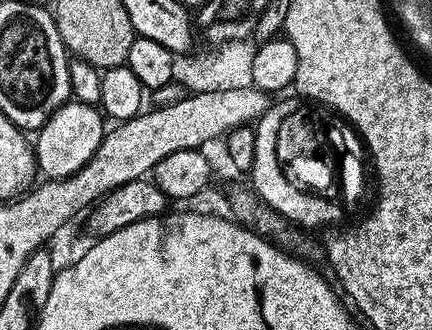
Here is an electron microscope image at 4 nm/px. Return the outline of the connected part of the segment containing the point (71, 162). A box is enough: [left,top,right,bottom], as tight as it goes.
[33,101,105,179]

